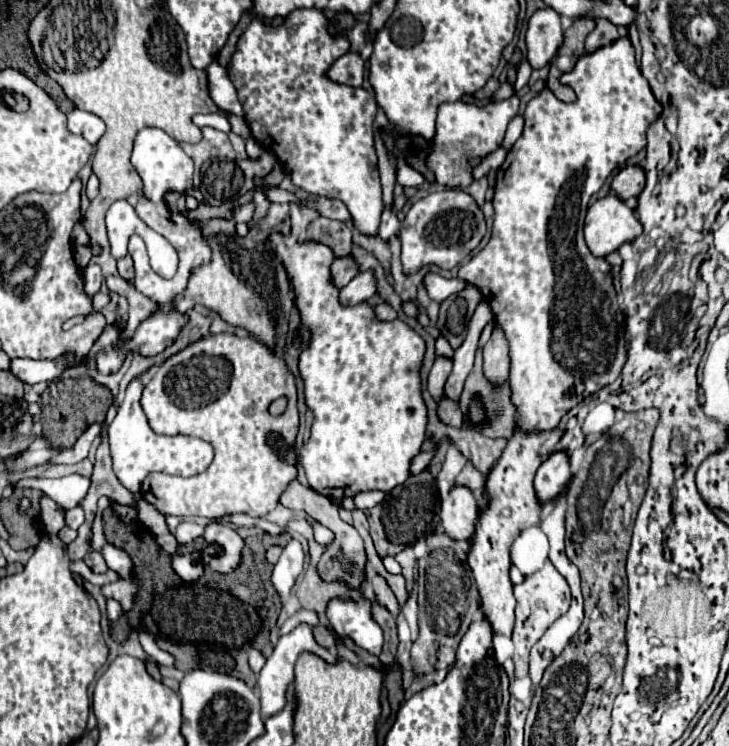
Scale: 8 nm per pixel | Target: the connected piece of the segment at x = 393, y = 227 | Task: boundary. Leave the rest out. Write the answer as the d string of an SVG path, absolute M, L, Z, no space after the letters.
M386 206L384 212L382 212L382 224L380 224L378 236L388 240L392 234L398 234L398 232L400 232L400 220L396 218L392 206Z

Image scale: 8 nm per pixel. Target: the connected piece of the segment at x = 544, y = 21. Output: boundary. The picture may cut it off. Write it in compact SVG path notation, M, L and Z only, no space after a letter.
M548 6L536 10L528 20L528 30L526 30L528 60L532 68L546 66L554 58L560 44L562 44L560 14L556 14L556 10Z

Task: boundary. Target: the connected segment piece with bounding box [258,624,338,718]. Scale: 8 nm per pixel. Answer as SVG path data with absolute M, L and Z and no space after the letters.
M298 624L288 636L282 636L278 640L278 644L274 646L274 652L272 656L268 658L266 666L262 668L260 676L258 676L258 694L260 694L260 702L262 702L262 716L268 718L276 712L280 712L286 704L286 688L288 688L288 682L292 682L294 678L294 664L298 660L298 656L302 652L310 652L310 654L316 654L320 658L324 658L326 662L330 664L336 664L338 662L338 652L334 650L328 650L328 648L322 648L320 644L316 644L314 636L312 636L312 628L308 624Z

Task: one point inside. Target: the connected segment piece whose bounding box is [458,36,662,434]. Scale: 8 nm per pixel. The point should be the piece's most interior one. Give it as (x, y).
(555, 300)

